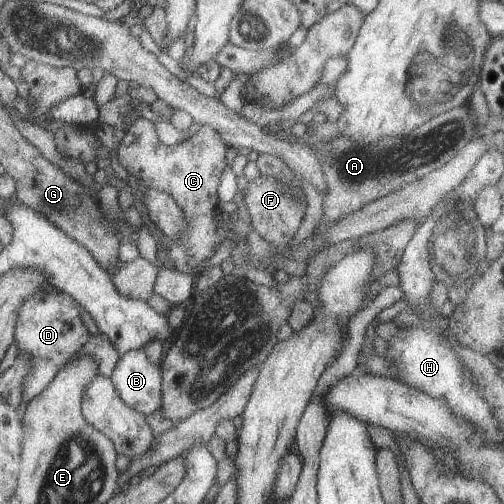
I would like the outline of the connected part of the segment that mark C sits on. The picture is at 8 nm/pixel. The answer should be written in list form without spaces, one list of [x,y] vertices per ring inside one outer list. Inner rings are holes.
[[[141,117],[136,119],[119,137],[116,157],[131,176],[145,183],[146,188],[166,192],[178,204],[186,216],[189,230],[180,237],[167,238],[168,258],[177,272],[197,276],[202,272],[201,263],[212,257],[218,248],[218,224],[215,220],[219,199],[217,189],[220,176],[228,167],[225,151],[227,146],[220,142],[217,132],[210,129],[195,129],[185,142],[177,146],[160,143],[152,123]]]

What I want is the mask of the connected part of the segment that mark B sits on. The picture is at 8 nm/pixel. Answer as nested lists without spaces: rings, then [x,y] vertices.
[[[142,349],[120,355],[109,378],[120,399],[139,414],[148,417],[161,408],[161,368],[149,362]]]

